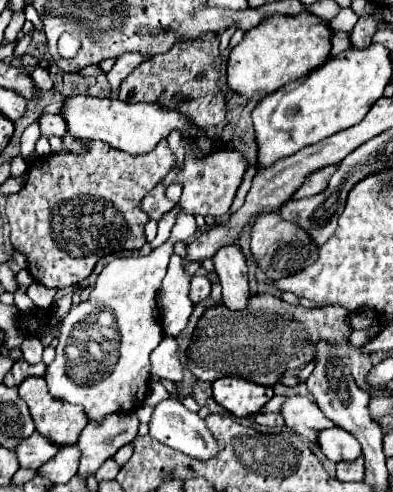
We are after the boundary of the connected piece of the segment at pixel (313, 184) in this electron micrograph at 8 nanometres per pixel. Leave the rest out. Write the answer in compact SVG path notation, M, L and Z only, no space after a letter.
M328 165L328 167L320 169L320 171L312 173L312 175L306 179L306 183L294 193L294 197L296 197L296 199L302 199L302 197L312 197L312 195L316 195L316 193L322 193L322 191L328 187L328 181L330 181L330 177L334 175L336 167L338 167L338 165Z

